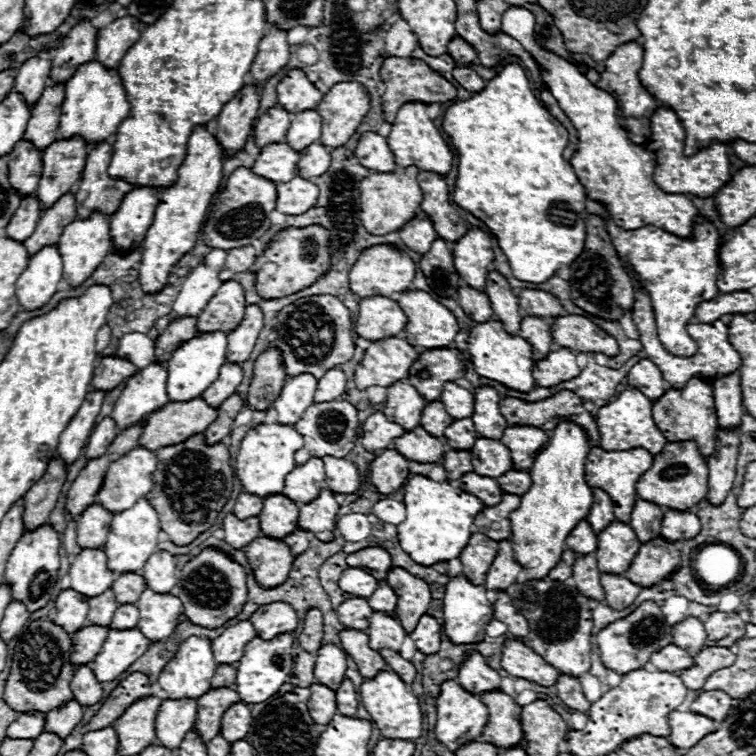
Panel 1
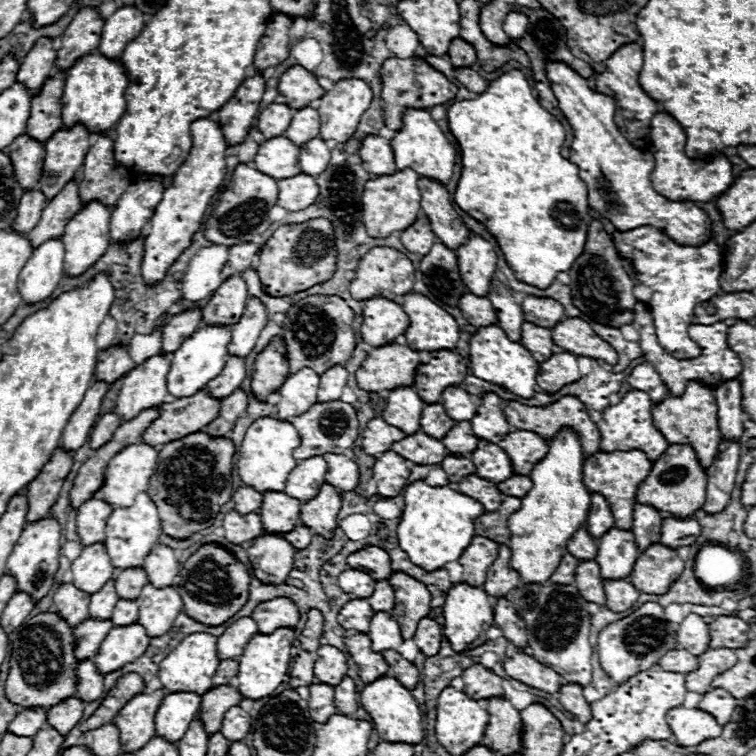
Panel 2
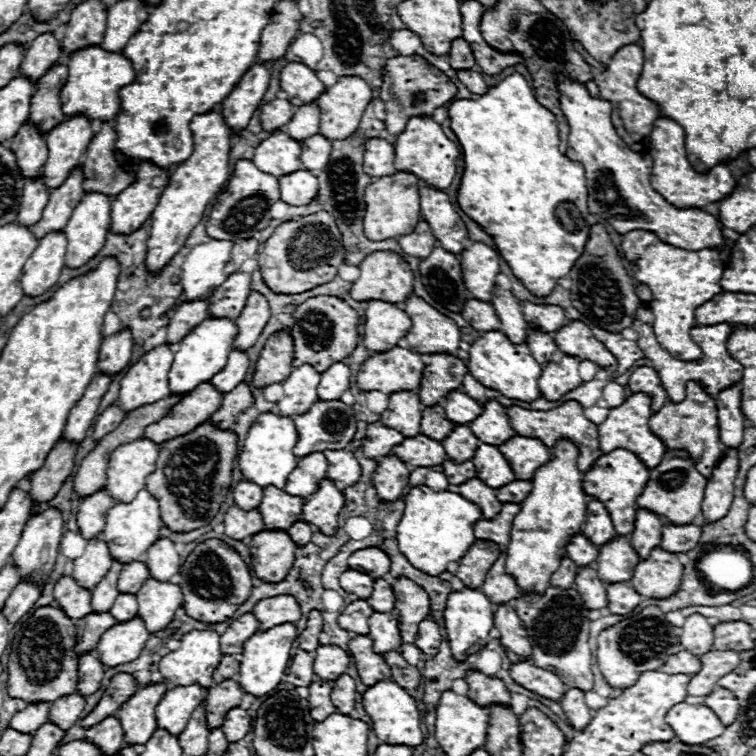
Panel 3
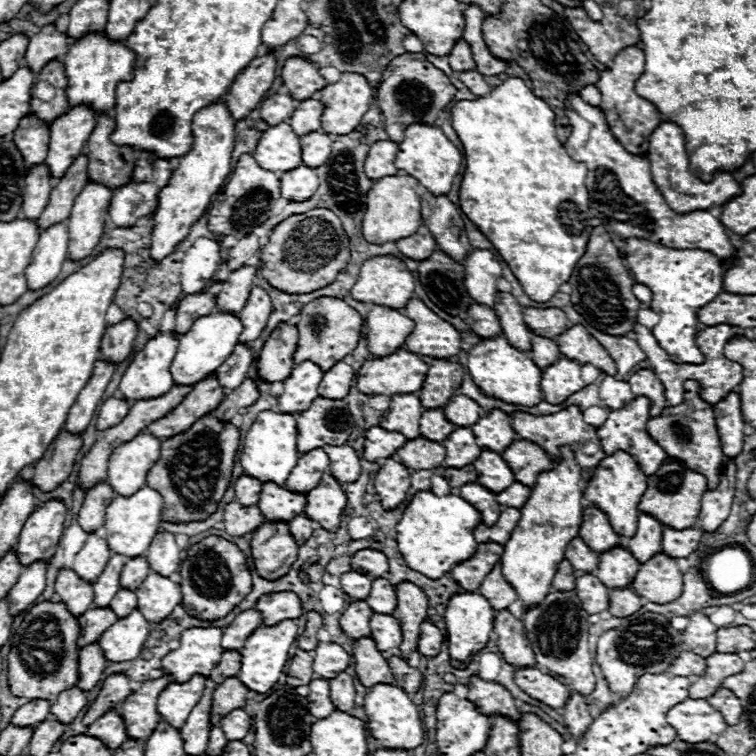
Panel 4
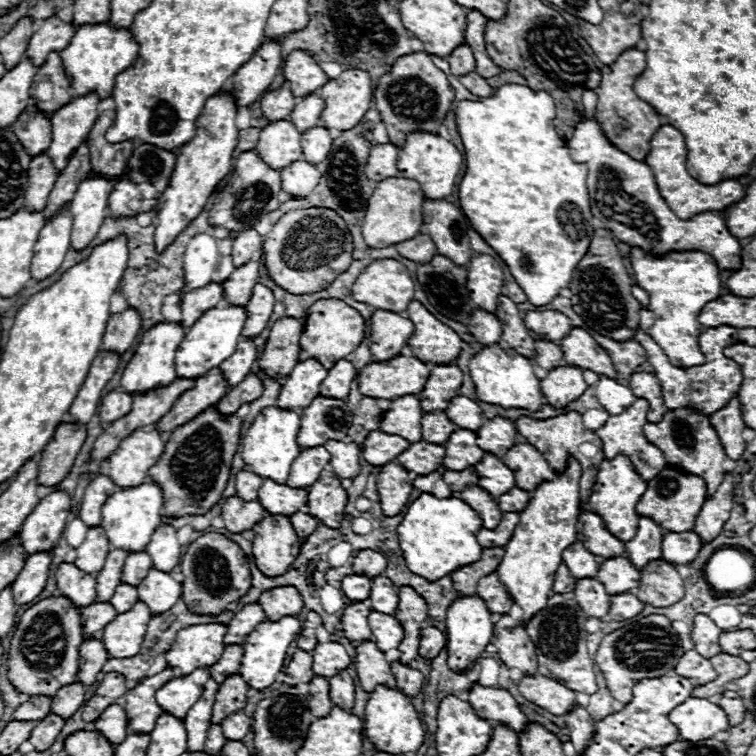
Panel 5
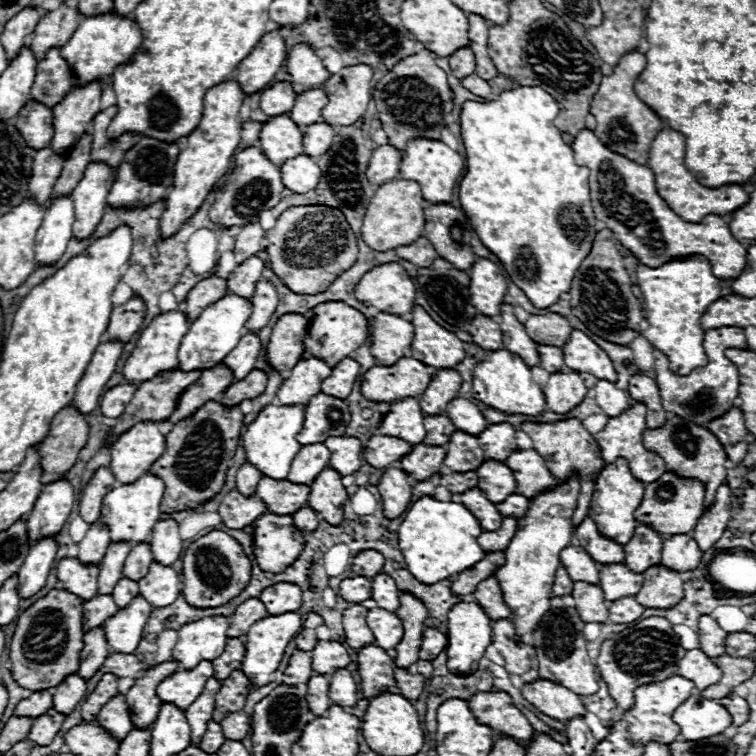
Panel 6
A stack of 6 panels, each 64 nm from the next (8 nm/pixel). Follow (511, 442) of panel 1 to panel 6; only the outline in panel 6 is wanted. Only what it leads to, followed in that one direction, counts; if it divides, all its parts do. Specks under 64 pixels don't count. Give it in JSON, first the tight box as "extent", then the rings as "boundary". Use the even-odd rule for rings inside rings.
{"extent":[504,450,556,498],"boundary":[[[516,450],[504,460],[516,478],[516,492],[534,498],[538,492],[556,486],[556,478],[546,468],[544,458],[536,450]]]}

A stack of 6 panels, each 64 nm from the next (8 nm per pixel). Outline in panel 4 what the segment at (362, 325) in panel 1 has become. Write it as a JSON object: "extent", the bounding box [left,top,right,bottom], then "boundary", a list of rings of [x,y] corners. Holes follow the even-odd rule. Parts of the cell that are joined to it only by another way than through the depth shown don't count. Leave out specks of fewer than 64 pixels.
{"extent":[366,304,414,356],"boundary":[[[372,304],[372,310],[366,316],[366,346],[374,356],[388,356],[400,348],[414,330],[414,322],[404,316],[400,310]]]}

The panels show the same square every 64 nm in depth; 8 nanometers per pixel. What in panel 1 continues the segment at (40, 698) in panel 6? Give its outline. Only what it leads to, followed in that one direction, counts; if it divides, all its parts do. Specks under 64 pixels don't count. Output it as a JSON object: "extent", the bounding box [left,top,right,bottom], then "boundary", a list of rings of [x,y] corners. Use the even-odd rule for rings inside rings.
{"extent":[6,712,45,740],"boundary":[[[40,712],[20,714],[20,718],[8,726],[6,736],[16,738],[16,740],[34,740],[36,736],[44,732],[44,719],[45,713],[43,712],[42,714]]]}

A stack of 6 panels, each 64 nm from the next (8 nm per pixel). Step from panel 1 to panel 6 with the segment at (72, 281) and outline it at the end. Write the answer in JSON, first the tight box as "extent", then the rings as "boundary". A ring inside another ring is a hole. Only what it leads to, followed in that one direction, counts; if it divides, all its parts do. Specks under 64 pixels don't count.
{"extent":[72,164,116,240],"boundary":[[[94,164],[86,168],[84,178],[78,182],[78,186],[72,192],[74,200],[74,238],[84,240],[88,238],[94,228],[100,224],[106,208],[106,196],[112,188],[116,174],[104,166],[104,164]]]}

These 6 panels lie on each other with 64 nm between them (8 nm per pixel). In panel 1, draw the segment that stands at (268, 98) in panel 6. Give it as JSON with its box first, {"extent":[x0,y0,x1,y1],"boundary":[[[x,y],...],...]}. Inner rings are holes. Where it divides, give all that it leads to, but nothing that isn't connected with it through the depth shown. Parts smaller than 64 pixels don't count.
{"extent":[254,108,290,148],"boundary":[[[270,108],[266,114],[262,114],[254,126],[254,144],[258,148],[264,148],[266,144],[284,142],[286,130],[290,126],[290,114],[284,108]]]}

